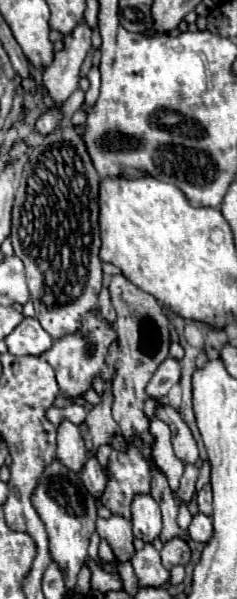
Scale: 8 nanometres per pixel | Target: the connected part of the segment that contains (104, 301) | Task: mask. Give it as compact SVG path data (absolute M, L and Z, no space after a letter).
M106 276L106 280L104 280L104 288L102 288L100 296L98 296L98 312L100 312L100 316L102 316L106 322L112 324L112 322L116 320L116 312L114 312L114 306L112 306L112 302L110 302L106 284L108 284L108 276Z

